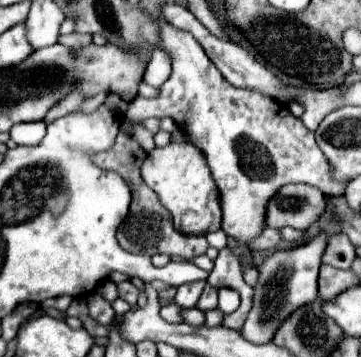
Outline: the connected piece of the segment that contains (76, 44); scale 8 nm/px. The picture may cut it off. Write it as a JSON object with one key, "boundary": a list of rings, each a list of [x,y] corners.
{"boundary":[[[70,33],[70,35],[62,35],[60,37],[60,43],[68,45],[72,51],[78,51],[82,49],[84,45],[92,43],[92,35],[82,35],[82,33]]]}

